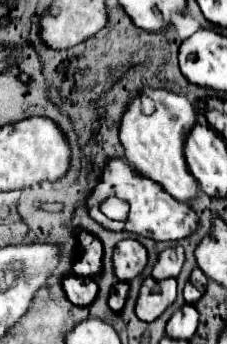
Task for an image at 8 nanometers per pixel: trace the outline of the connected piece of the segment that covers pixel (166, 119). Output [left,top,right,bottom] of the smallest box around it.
[118,87,200,203]

